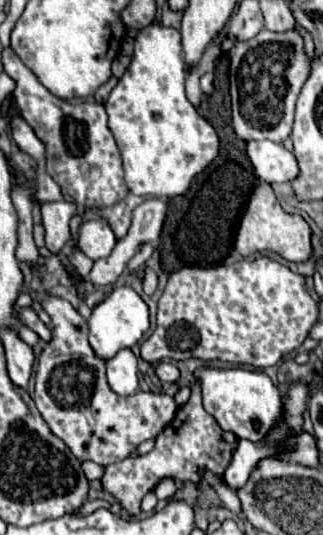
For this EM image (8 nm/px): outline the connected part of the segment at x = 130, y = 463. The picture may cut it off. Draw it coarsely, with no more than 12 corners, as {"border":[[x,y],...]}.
{"border":[[201,384],[145,456],[105,466],[129,516],[163,478],[225,484],[237,442],[205,412]]}

